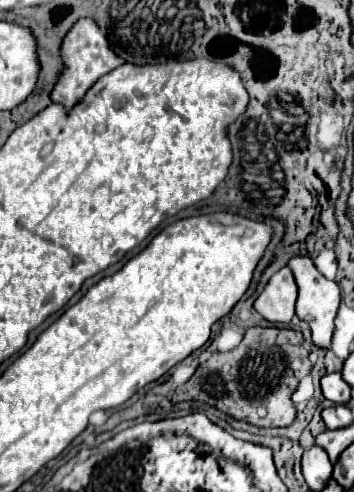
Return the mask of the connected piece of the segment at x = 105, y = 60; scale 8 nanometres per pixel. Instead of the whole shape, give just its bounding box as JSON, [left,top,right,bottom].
[51,18,123,112]

